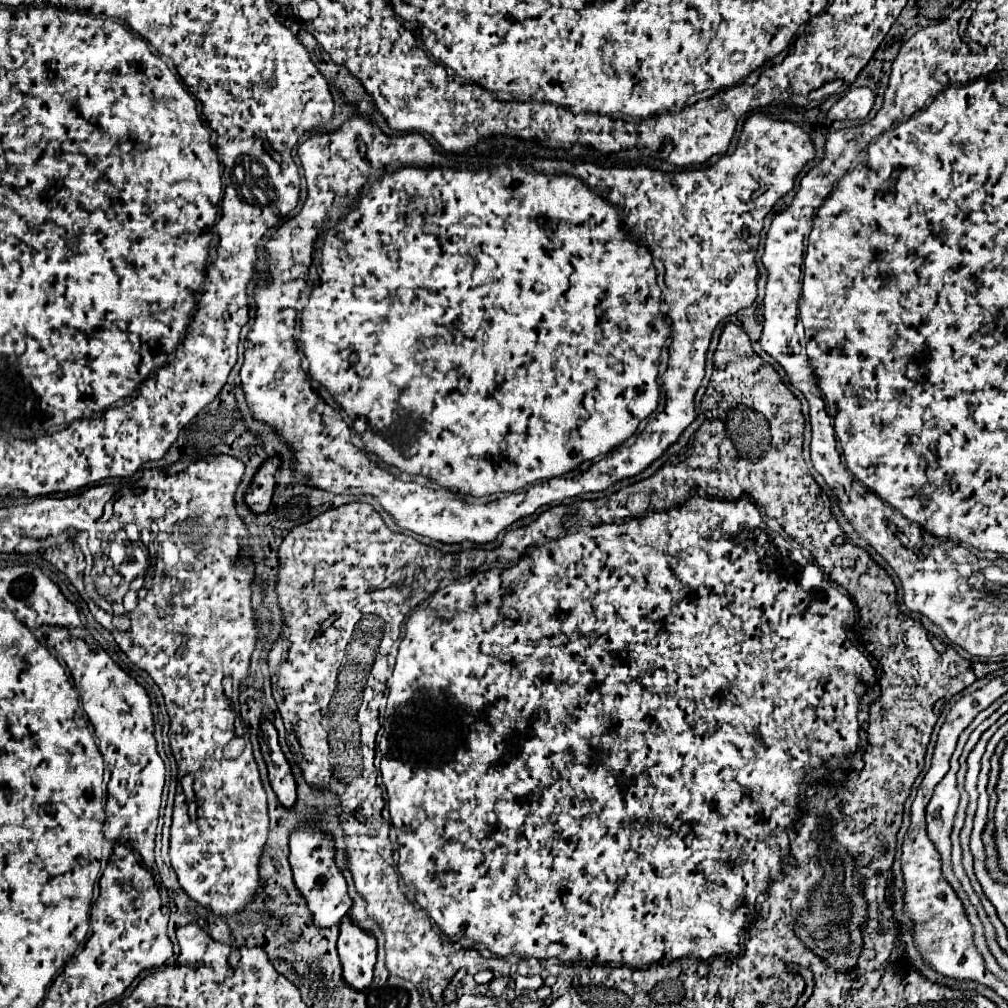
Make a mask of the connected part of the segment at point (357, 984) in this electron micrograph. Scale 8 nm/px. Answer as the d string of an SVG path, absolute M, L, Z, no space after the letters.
M345 916L341 922L337 950L343 966L345 984L357 992L365 992L373 982L373 966L377 956L375 938L353 926L349 916Z

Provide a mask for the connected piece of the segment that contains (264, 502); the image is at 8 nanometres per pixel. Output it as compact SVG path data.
M271 456L255 474L251 488L245 494L245 502L257 514L269 510L271 496L275 492L275 472L281 466L281 456Z

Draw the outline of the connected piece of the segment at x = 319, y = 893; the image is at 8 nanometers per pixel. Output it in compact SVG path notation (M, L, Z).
M301 826L293 830L291 842L289 842L291 854L291 870L293 870L293 880L297 890L307 902L309 912L313 914L313 924L319 928L331 928L341 922L341 918L349 912L351 908L351 898L347 894L347 882L341 874L341 870L335 866L335 850L331 838L327 838L323 832L311 826Z

